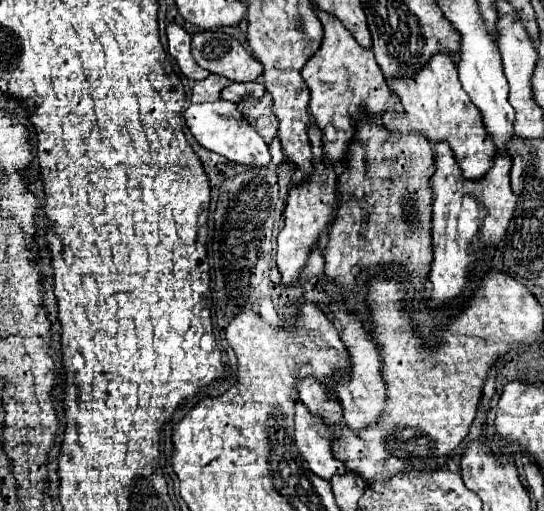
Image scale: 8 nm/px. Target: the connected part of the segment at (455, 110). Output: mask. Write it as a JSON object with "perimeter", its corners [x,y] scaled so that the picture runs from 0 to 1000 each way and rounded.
{"perimeter":[[[805,104],[798,108],[776,139],[757,155],[713,155],[713,166],[728,190],[735,190],[743,217],[710,217],[702,225],[702,249],[717,260],[776,260],[790,272],[790,284],[805,284],[820,276],[838,307],[849,342],[864,354],[886,350],[893,335],[908,319],[908,284],[893,252],[886,249],[886,225],[879,225],[875,209],[864,202],[857,178],[842,159],[842,135],[827,108]]]}

